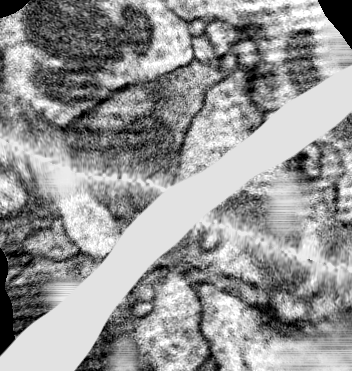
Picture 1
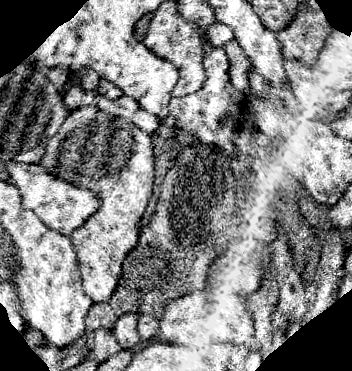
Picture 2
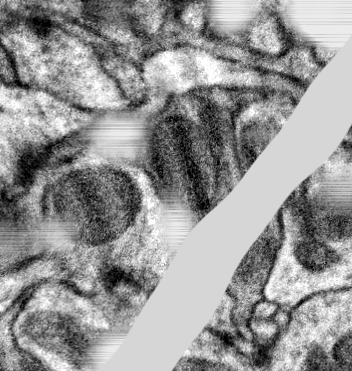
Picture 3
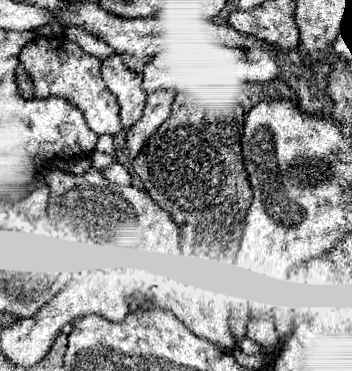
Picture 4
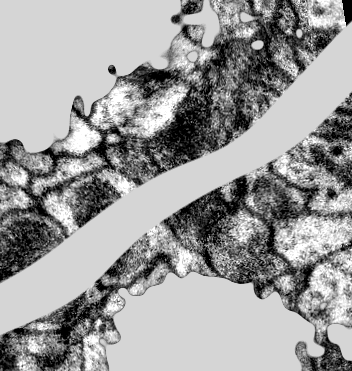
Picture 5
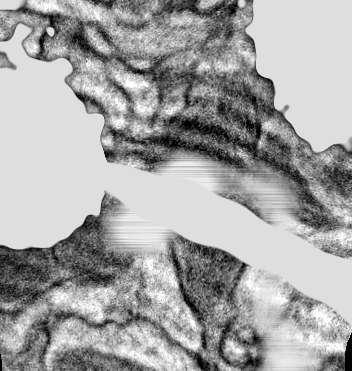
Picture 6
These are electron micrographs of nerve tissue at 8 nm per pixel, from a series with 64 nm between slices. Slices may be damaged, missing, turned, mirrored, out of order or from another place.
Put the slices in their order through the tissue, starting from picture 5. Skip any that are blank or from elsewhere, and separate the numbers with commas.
5, 2, 6, 4, 3, 1

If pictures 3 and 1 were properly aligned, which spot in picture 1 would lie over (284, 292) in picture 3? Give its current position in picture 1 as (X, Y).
(179, 40)

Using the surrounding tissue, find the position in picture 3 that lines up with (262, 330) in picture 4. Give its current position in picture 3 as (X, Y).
(262, 325)

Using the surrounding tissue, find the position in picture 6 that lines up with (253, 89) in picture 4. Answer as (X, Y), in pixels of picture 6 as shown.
(265, 86)

